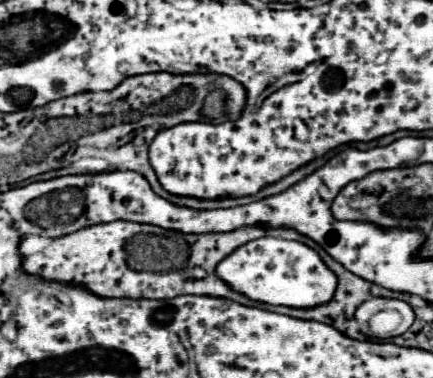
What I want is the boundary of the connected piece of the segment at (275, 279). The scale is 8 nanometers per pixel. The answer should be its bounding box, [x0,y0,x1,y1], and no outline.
[215,237,337,309]

